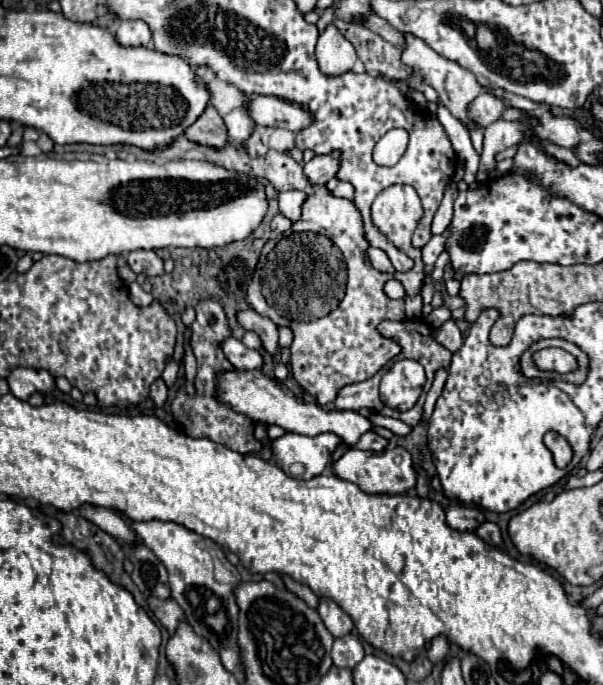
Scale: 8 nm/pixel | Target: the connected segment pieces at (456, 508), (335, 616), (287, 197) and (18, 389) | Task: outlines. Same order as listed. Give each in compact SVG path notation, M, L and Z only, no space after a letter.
M450 504L446 508L446 524L456 530L468 530L474 532L476 524L482 524L486 518L476 506L464 506L464 504Z
M320 598L318 602L318 614L324 620L324 626L330 630L332 636L344 636L352 630L352 618L330 598Z
M302 190L280 192L278 195L280 214L286 216L288 220L296 222L300 218L300 204L304 202L304 196L308 196L308 192L302 192Z
M34 368L12 370L10 376L8 376L8 384L10 384L10 392L18 400L28 400L34 392L40 392L40 394L48 396L52 392L52 388L56 386L50 372L34 370Z

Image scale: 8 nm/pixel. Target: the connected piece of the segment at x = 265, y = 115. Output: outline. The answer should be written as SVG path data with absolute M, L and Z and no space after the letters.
M256 96L246 102L248 116L258 126L278 126L292 132L308 126L308 112L274 96Z

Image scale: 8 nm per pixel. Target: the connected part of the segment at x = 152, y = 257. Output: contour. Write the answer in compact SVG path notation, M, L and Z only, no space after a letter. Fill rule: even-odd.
M134 250L128 254L128 266L136 272L136 274L146 274L148 278L152 276L160 276L164 274L162 268L162 260L156 256L154 250Z

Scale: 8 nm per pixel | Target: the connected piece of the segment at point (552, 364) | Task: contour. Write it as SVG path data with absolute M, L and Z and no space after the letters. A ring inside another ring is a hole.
M546 348L536 352L534 362L540 370L556 370L562 374L576 370L576 358L560 348Z

